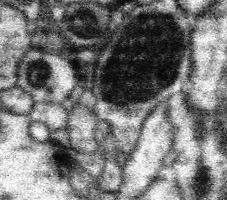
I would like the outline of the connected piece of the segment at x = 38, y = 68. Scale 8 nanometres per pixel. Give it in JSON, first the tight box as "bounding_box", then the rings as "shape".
{"bounding_box":[17,48,78,106],"shape":[[[33,48],[19,61],[17,79],[18,88],[27,92],[34,103],[49,102],[60,106],[63,106],[63,102],[78,84],[75,63],[71,55],[47,53]]]}

